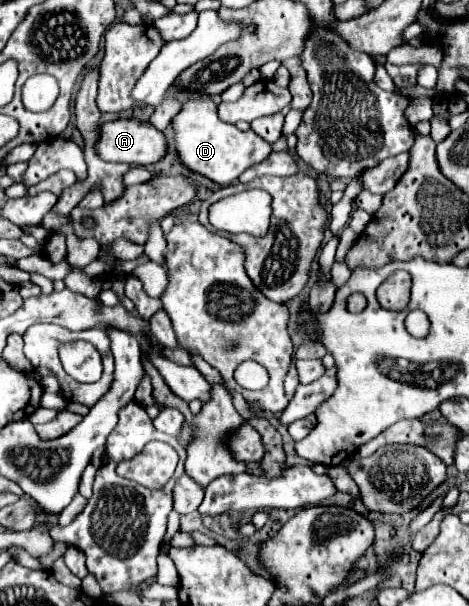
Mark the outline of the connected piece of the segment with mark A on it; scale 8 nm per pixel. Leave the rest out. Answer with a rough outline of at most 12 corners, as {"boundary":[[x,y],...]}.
{"boundary":[[150,122],[102,126],[96,150],[106,162],[152,166],[168,142]]}

